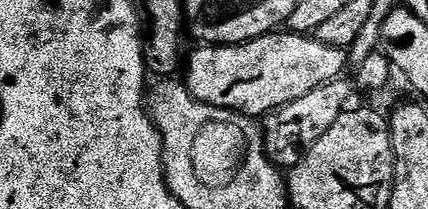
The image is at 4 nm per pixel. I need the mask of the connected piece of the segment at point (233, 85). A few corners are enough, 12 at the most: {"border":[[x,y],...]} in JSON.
{"border":[[271,33],[189,52],[186,88],[240,115],[339,78],[343,48]]}

